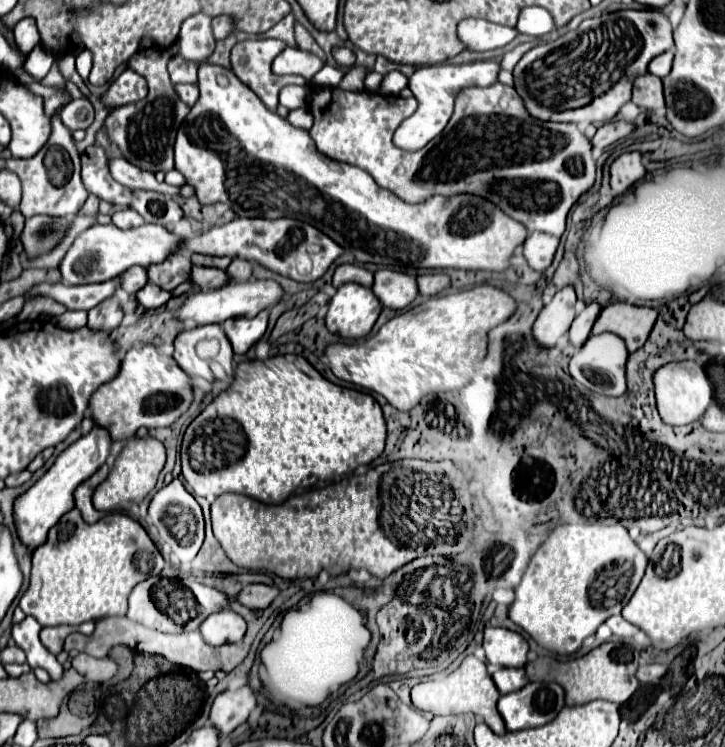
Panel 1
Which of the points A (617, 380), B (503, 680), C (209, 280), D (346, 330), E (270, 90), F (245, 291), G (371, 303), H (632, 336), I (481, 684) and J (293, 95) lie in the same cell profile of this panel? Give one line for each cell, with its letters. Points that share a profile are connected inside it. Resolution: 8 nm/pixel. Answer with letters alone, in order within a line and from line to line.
A
B
C
D G
E
F
H
I
J

